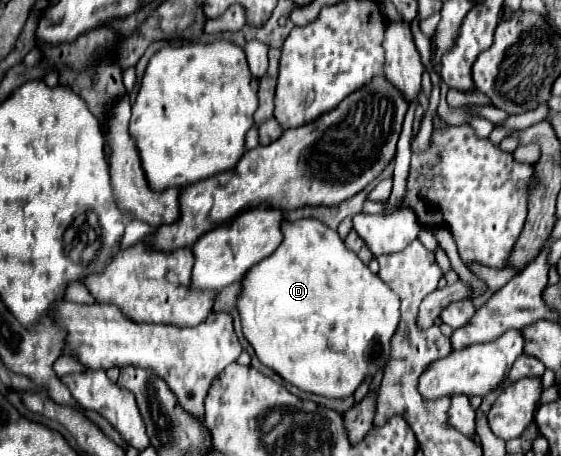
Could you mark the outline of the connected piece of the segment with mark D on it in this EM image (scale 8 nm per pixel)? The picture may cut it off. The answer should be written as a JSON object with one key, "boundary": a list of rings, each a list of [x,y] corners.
{"boundary":[[[318,220],[284,222],[282,224],[282,234],[284,234],[284,242],[278,246],[278,250],[274,254],[270,254],[268,258],[264,258],[262,262],[258,262],[256,266],[252,266],[250,272],[242,280],[244,290],[242,290],[240,300],[238,300],[238,310],[240,310],[240,318],[242,318],[244,338],[250,342],[250,346],[254,348],[258,360],[264,366],[274,370],[286,382],[294,384],[298,390],[304,390],[304,392],[310,392],[310,394],[318,394],[318,396],[326,396],[326,398],[348,398],[348,396],[352,396],[356,392],[356,388],[366,378],[374,378],[376,372],[386,366],[386,358],[390,358],[390,340],[392,340],[392,336],[394,336],[394,332],[398,328],[398,322],[400,322],[398,296],[376,274],[372,274],[368,270],[368,266],[354,252],[350,252],[344,246],[344,242],[340,240],[338,232],[328,228],[326,224],[322,224]]]}

